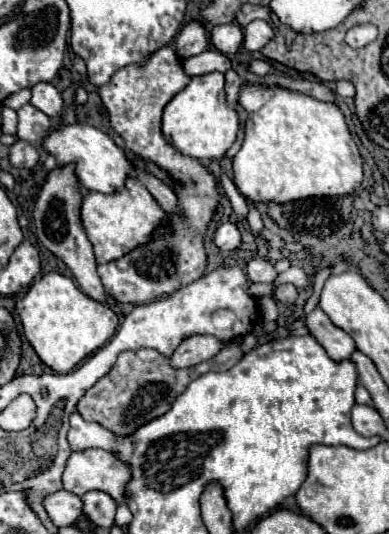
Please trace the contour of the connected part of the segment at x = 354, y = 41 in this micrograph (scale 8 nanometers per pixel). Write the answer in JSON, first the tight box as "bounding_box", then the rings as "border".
{"bounding_box":[345,24,373,48],"border":[[[363,24],[363,26],[355,26],[347,32],[345,36],[345,42],[351,46],[351,48],[361,48],[361,46],[367,46],[369,42],[373,42],[373,24]]]}

